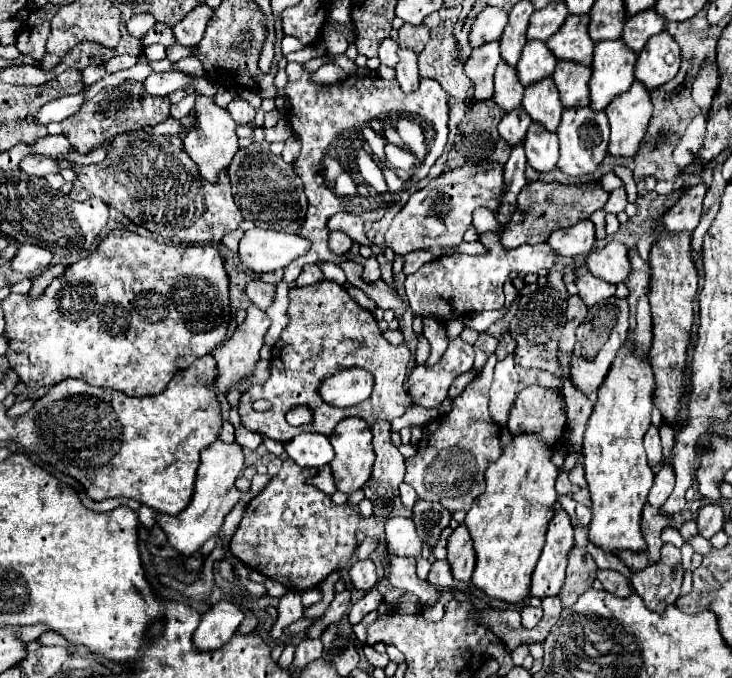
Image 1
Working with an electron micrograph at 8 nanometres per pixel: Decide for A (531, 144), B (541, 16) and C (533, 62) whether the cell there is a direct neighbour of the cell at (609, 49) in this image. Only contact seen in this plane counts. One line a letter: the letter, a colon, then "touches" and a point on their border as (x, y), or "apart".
A: apart
B: apart
C: apart

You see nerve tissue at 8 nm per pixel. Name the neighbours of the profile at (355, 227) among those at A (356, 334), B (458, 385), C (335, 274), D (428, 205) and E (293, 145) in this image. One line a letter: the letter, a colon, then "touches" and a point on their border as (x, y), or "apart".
A: apart
B: apart
C: apart
D: apart
E: apart

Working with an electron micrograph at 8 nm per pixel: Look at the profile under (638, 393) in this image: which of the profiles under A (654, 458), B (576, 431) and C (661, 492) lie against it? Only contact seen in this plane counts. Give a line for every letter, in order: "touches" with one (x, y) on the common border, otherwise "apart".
A: touches (644, 447)
B: touches (587, 427)
C: touches (651, 488)

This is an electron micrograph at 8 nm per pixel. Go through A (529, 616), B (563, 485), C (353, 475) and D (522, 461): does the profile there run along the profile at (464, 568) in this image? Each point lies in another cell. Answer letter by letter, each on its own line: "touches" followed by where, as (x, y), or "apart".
A: apart
B: apart
C: apart
D: touches (473, 549)

